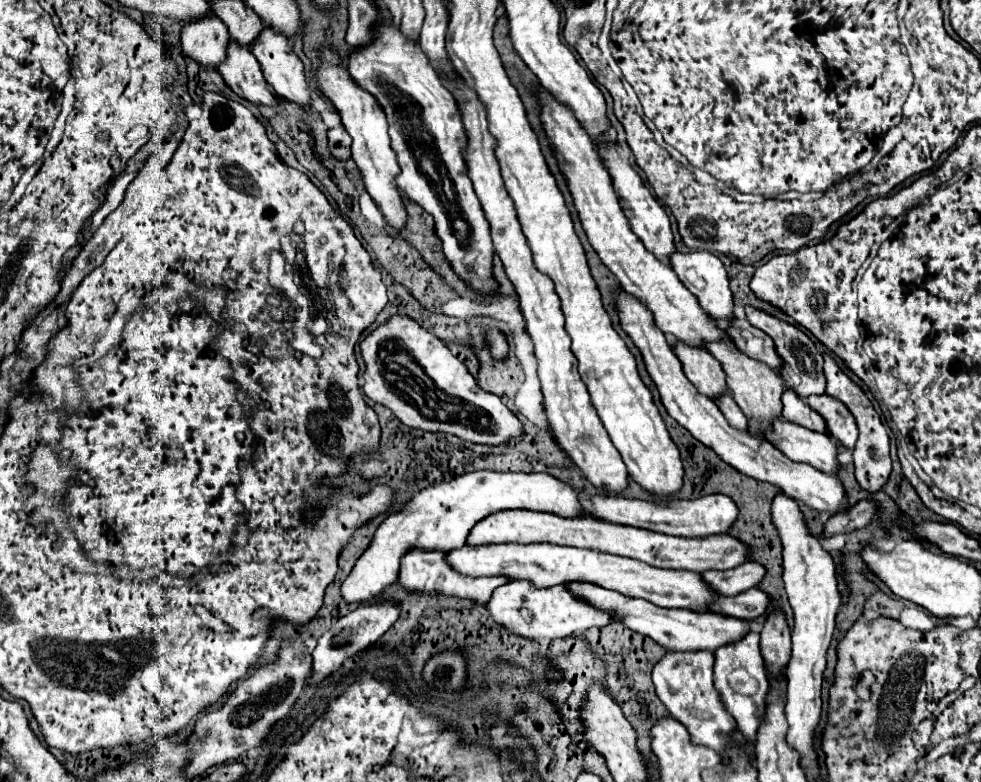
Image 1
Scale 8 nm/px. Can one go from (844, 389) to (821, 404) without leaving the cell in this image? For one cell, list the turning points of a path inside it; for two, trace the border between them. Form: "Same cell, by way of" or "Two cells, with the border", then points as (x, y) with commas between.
Two cells, with the border (826, 393), (828, 396), (836, 398), (836, 400), (841, 400), (842, 404), (848, 408), (856, 419), (859, 436), (853, 451)

